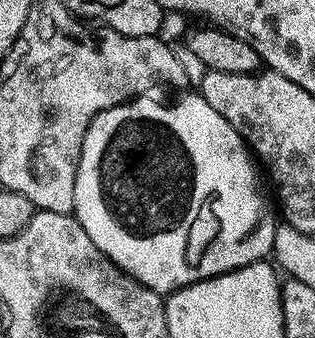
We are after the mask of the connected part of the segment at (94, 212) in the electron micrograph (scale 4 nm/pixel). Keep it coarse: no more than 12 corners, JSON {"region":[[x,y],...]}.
{"region":[[201,94],[84,134],[73,215],[159,294],[266,260],[251,149]]}

